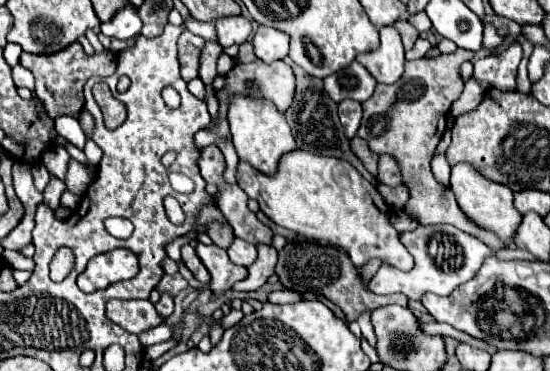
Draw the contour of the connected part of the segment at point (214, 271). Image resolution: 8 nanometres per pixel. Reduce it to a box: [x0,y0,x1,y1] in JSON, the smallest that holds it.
[196,249,246,295]

